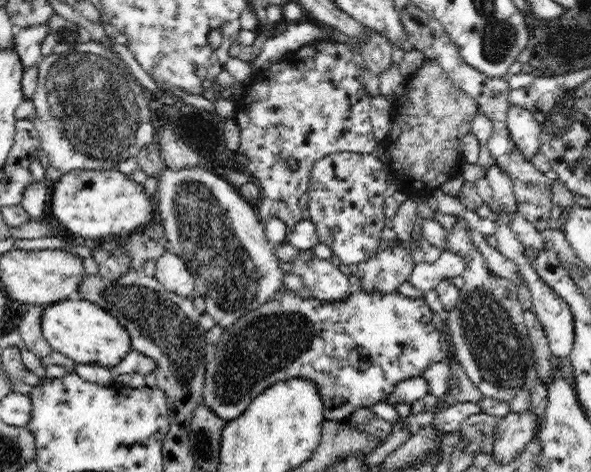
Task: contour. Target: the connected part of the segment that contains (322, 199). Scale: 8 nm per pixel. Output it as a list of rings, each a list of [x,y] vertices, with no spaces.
[[[341,152],[323,157],[315,163],[311,171],[311,183],[306,191],[309,195],[310,221],[317,228],[322,244],[327,245],[334,255],[340,259],[345,266],[355,267],[369,259],[374,259],[378,253],[379,245],[383,240],[383,229],[385,225],[385,199],[390,196],[390,182],[385,180],[383,172],[384,160],[374,153]]]

